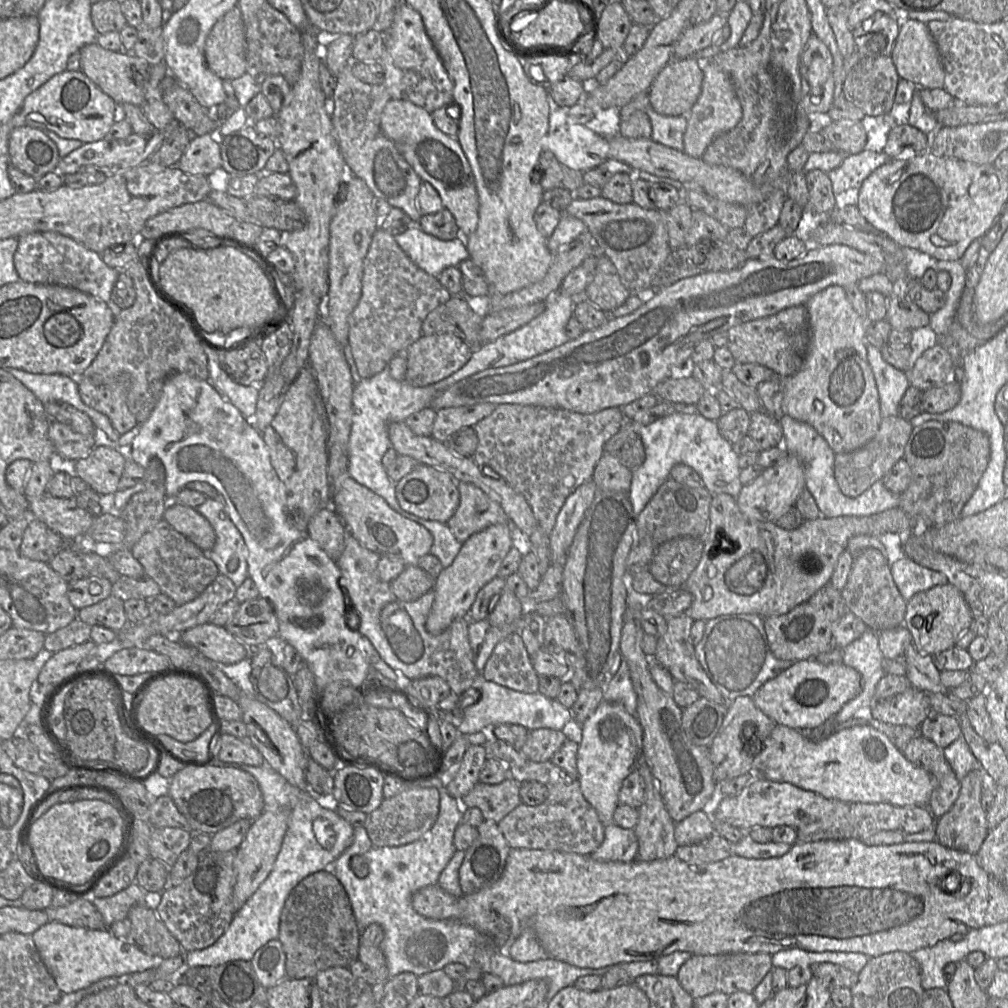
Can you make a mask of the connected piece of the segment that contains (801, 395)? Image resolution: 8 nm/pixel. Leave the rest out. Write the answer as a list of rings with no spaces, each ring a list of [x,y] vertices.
[[[832,285],[813,295],[805,307],[811,338],[802,367],[783,380],[782,413],[811,425],[835,454],[847,453],[867,444],[878,432],[882,415],[879,394],[867,359],[866,323],[853,308],[843,287]]]

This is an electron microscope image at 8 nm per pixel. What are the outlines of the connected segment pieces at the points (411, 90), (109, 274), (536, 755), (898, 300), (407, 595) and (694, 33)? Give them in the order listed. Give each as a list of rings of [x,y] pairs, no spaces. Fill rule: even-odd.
[[[401,1],[390,28],[383,34],[385,49],[380,61],[384,67],[384,85],[392,99],[409,100],[430,113],[453,102],[453,83],[416,10]]]
[[[34,232],[19,237],[14,253],[14,267],[24,282],[74,288],[100,298],[105,303],[111,300],[113,286],[121,272],[106,265],[99,253],[56,232]]]
[[[540,728],[528,732],[520,752],[533,762],[550,761],[567,737],[561,730]]]
[[[892,293],[887,298],[887,314],[886,319],[889,322],[892,329],[898,331],[914,330],[921,327],[928,326],[930,324],[930,315],[919,308],[908,295],[900,297],[896,293]]]
[[[417,565],[406,566],[389,585],[393,594],[403,602],[414,602],[434,588],[434,578]]]
[[[715,13],[710,20],[699,25],[691,25],[680,37],[673,51],[673,59],[682,60],[712,45],[714,34],[726,25],[728,15]]]

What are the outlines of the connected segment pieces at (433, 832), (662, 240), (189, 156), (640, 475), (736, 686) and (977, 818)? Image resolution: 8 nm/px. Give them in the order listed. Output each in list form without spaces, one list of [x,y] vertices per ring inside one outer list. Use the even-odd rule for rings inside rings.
[[[440,787],[439,797],[437,819],[418,840],[401,846],[377,847],[371,842],[364,826],[354,827],[352,843],[332,865],[332,873],[348,895],[359,932],[362,933],[372,923],[383,928],[384,938],[379,948],[386,959],[390,977],[403,972],[411,972],[418,977],[442,970],[450,963],[461,963],[467,969],[479,969],[483,974],[500,977],[505,986],[543,979],[548,984],[546,1001],[549,1002],[559,990],[574,985],[579,977],[603,976],[608,972],[610,967],[581,968],[554,958],[517,962],[500,954],[493,940],[472,926],[455,919],[428,919],[414,910],[413,894],[430,885],[437,884],[455,897],[462,896],[459,868],[465,851],[456,850],[453,837],[456,827],[461,823],[464,807],[445,787]],[[355,855],[361,855],[367,863],[368,874],[364,878],[355,876],[350,868],[350,859]]]
[[[602,196],[592,199],[574,197],[565,212],[585,223],[586,229],[595,240],[597,251],[600,251],[612,261],[618,271],[622,284],[631,294],[653,293],[652,281],[672,251],[668,241],[663,212],[656,208],[644,209],[633,202],[628,204],[614,203]]]
[[[216,134],[193,136],[179,162],[170,167],[189,174],[209,176],[222,167],[219,138]]]
[[[675,413],[655,420],[638,429],[645,449],[645,460],[636,469],[632,470],[632,481],[629,498],[635,515],[639,515],[660,486],[670,477],[670,471],[675,464],[683,463],[693,468],[701,477],[703,486],[711,494],[726,493],[737,497],[743,487],[740,481],[738,465],[739,455],[734,451],[733,444],[727,441],[720,433],[717,421],[704,418],[700,413]]]
[[[750,613],[725,614],[709,619],[701,641],[694,646],[699,663],[723,696],[726,707],[739,696],[752,697],[766,681],[797,662],[774,656],[767,640],[764,619]]]
[[[983,770],[971,771],[961,781],[958,799],[952,808],[939,819],[936,819],[936,841],[951,849],[977,854],[991,831],[988,827],[987,812],[981,804],[983,791]]]

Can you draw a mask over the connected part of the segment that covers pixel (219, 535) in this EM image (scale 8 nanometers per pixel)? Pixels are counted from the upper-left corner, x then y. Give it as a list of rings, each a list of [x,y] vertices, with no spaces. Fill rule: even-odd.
[[[206,498],[195,510],[209,521],[216,537],[213,548],[202,552],[213,561],[219,574],[228,577],[237,588],[249,577],[247,549],[241,534],[225,512],[223,503]]]

